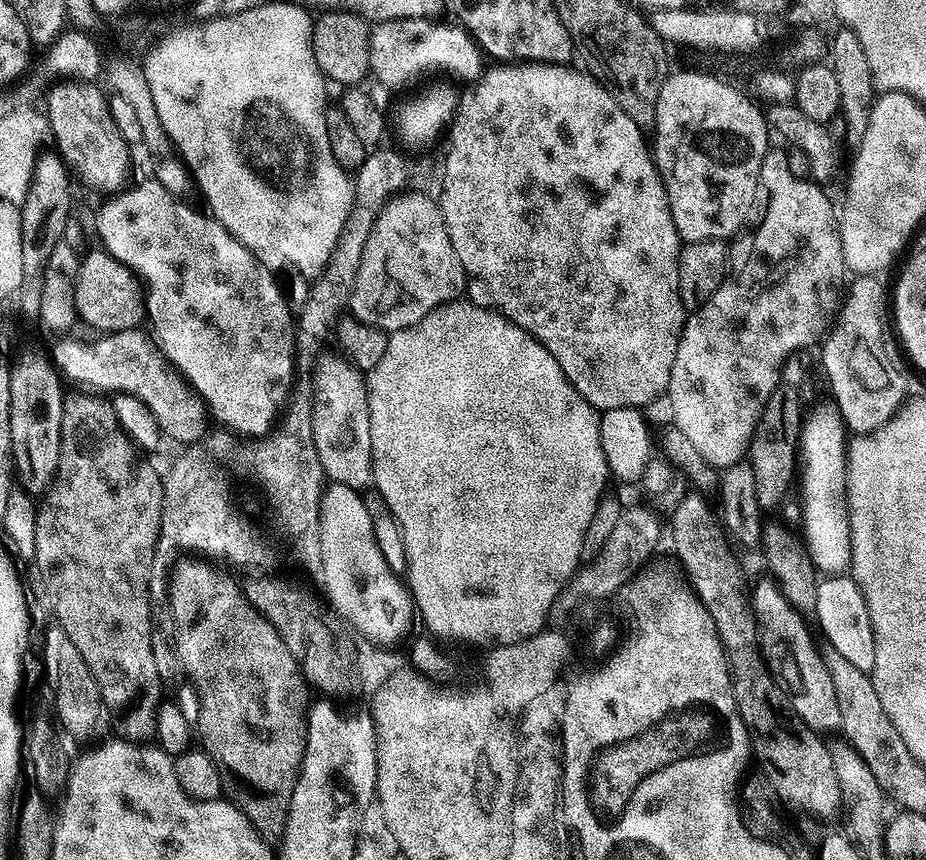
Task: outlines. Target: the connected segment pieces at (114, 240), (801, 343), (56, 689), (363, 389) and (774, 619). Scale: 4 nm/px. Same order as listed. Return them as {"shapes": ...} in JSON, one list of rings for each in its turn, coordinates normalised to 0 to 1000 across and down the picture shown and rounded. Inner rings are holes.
{"shapes":[[[[160,207],[160,209],[156,209],[152,212],[151,216],[147,217],[145,221],[138,223],[139,221],[133,222],[131,226],[122,227],[120,230],[113,231],[117,233],[112,238],[108,242],[108,248],[104,251],[104,270],[108,273],[108,279],[110,283],[111,292],[118,293],[123,300],[127,300],[127,305],[132,305],[137,308],[138,312],[143,313],[144,316],[148,317],[149,321],[154,326],[154,329],[158,331],[158,372],[162,378],[164,376],[164,381],[162,380],[163,387],[166,390],[166,394],[170,400],[172,400],[174,408],[177,414],[185,421],[186,426],[190,428],[192,433],[203,443],[204,447],[207,448],[207,451],[211,452],[213,457],[217,462],[219,462],[224,473],[227,476],[228,483],[229,479],[234,484],[235,487],[239,488],[241,497],[243,499],[249,500],[252,503],[260,505],[259,502],[266,502],[272,509],[280,509],[285,507],[286,503],[290,501],[295,497],[299,484],[303,480],[305,473],[308,471],[308,467],[312,464],[313,452],[317,445],[316,438],[316,409],[319,407],[319,398],[320,398],[320,383],[317,380],[317,367],[311,364],[311,353],[307,350],[307,344],[302,341],[302,335],[298,331],[298,326],[294,322],[294,316],[288,312],[285,307],[280,307],[276,301],[279,301],[278,294],[269,290],[261,281],[257,281],[252,274],[247,272],[244,266],[239,263],[237,258],[228,250],[221,249],[218,251],[216,248],[211,247],[210,243],[205,242],[203,238],[198,237],[200,234],[198,231],[191,230],[189,228],[185,228],[185,226],[174,216],[171,210],[166,207]]],[[[835,171],[823,184],[821,219],[823,220],[823,237],[825,233],[825,252],[822,253],[821,262],[813,270],[805,269],[789,280],[786,288],[786,310],[781,328],[775,333],[775,337],[771,337],[771,342],[767,342],[767,347],[762,347],[762,351],[758,357],[751,359],[740,371],[737,393],[732,398],[732,413],[728,416],[728,430],[724,430],[724,444],[719,457],[719,466],[721,465],[722,472],[726,473],[725,492],[732,500],[737,500],[737,505],[745,509],[751,522],[754,523],[755,528],[758,528],[758,533],[762,533],[762,537],[774,547],[787,544],[790,540],[798,540],[807,531],[812,506],[823,486],[823,477],[827,472],[832,458],[836,458],[836,453],[841,451],[844,445],[842,431],[849,421],[849,416],[853,416],[853,412],[859,409],[873,407],[873,403],[881,394],[880,400],[894,386],[904,369],[904,363],[907,362],[909,336],[914,330],[914,324],[911,326],[914,313],[905,264],[905,247],[902,241],[898,243],[893,226],[886,220],[889,217],[876,208],[857,207],[857,201],[853,198],[850,176],[846,171],[843,173]]],[[[53,726],[48,735],[48,781],[52,785],[52,795],[56,799],[57,807],[60,808],[59,836],[70,857],[73,855],[78,860],[93,865],[89,867],[103,866],[121,851],[121,831],[119,826],[114,826],[114,816],[110,816],[110,802],[106,802],[106,793],[102,793],[97,774],[93,774],[93,770],[89,770],[89,760],[84,760],[84,751],[76,747],[71,733],[67,733],[64,726]]],[[[347,413],[336,436],[339,517],[351,555],[357,562],[378,565],[389,572],[404,558],[397,443],[379,419],[362,413]]],[[[826,672],[814,679],[810,692],[816,720],[826,731],[855,730],[848,737],[847,744],[851,748],[856,765],[860,766],[860,777],[864,780],[864,795],[868,799],[868,806],[857,814],[860,828],[866,835],[866,840],[870,840],[870,844],[887,853],[898,851],[902,847],[906,848],[909,843],[909,826],[905,823],[905,806],[901,802],[901,792],[896,790],[896,779],[892,779],[890,766],[886,764],[883,749],[877,745],[877,740],[870,731],[864,730],[868,726],[869,717],[853,705],[851,697],[842,690],[842,684],[833,672]]]]}

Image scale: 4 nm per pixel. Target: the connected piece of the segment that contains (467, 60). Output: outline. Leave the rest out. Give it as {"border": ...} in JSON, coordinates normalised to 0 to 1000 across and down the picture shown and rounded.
{"border":[[[464,21],[452,23],[411,23],[397,38],[397,83],[401,92],[430,102],[462,79],[477,79],[504,95],[513,94],[521,83],[521,62],[513,47],[496,30],[486,33]]]}

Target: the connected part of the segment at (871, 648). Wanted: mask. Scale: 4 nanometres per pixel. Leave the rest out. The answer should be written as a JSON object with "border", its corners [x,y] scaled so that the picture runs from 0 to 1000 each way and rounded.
{"border":[[[914,667],[906,670],[891,671],[882,678],[883,694],[880,700],[879,720],[882,721],[889,737],[892,740],[891,744],[898,753],[905,756],[905,760],[909,760],[909,765],[914,770],[919,771],[935,783],[941,783],[944,777],[945,757],[947,752],[944,748],[944,733],[940,724],[938,709],[935,707],[935,700],[930,691],[928,681],[920,671]]]}

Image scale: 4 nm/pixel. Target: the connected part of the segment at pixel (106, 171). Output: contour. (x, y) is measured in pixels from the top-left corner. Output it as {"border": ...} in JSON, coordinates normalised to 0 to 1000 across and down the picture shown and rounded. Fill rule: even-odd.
{"border":[[[60,95],[52,107],[50,134],[55,162],[60,162],[59,176],[64,177],[79,201],[86,203],[86,209],[95,219],[112,226],[125,226],[135,217],[138,209],[138,194],[143,191],[140,170],[132,160],[127,147],[123,147],[123,133],[119,133],[118,113],[111,101],[103,102],[99,95]]]}

